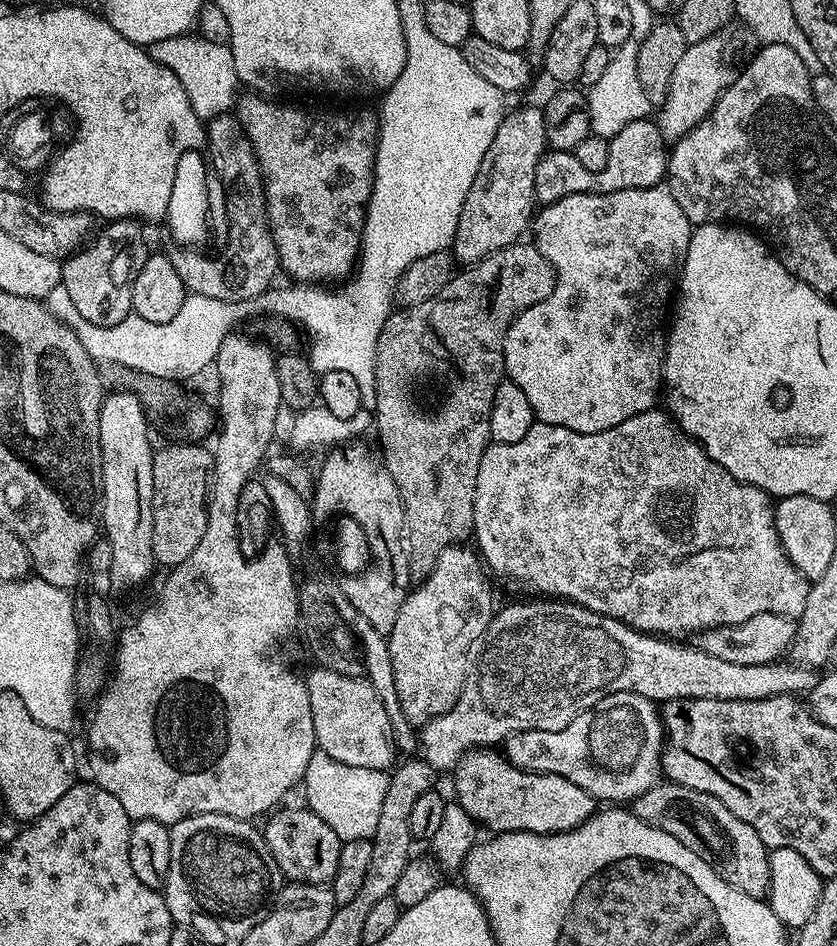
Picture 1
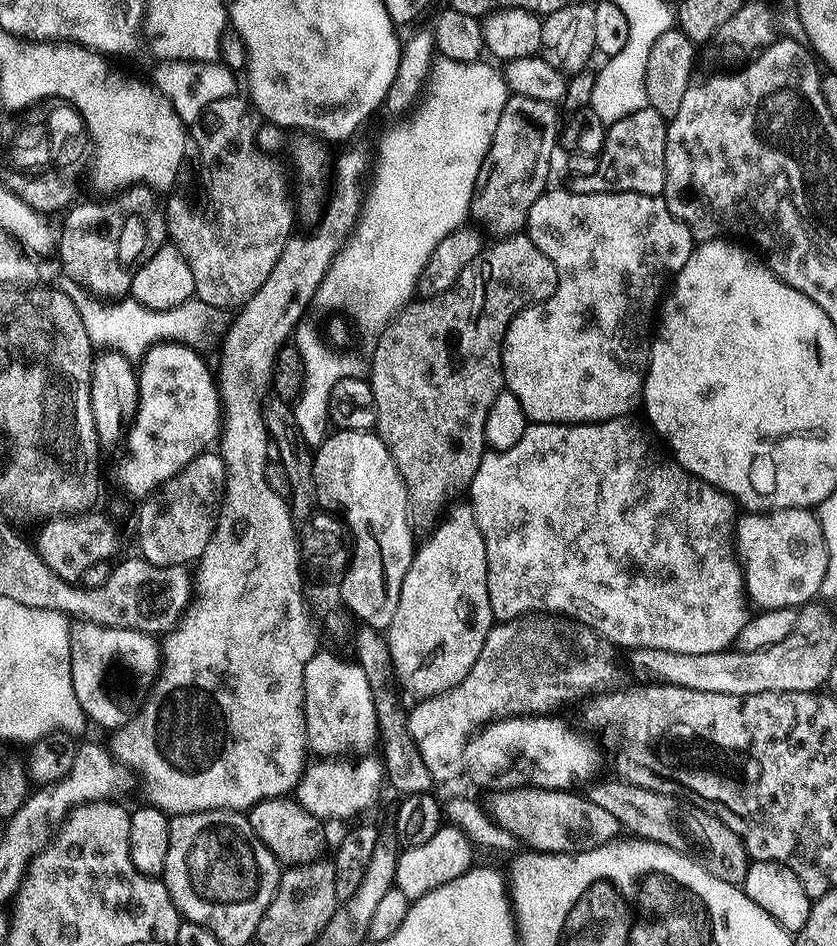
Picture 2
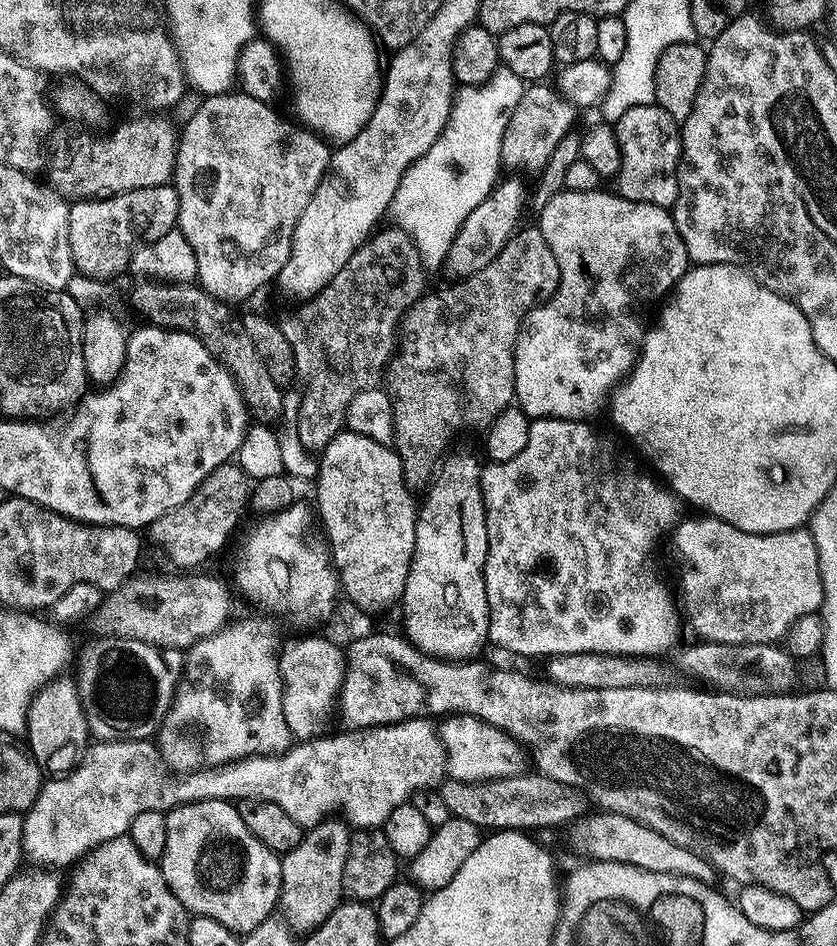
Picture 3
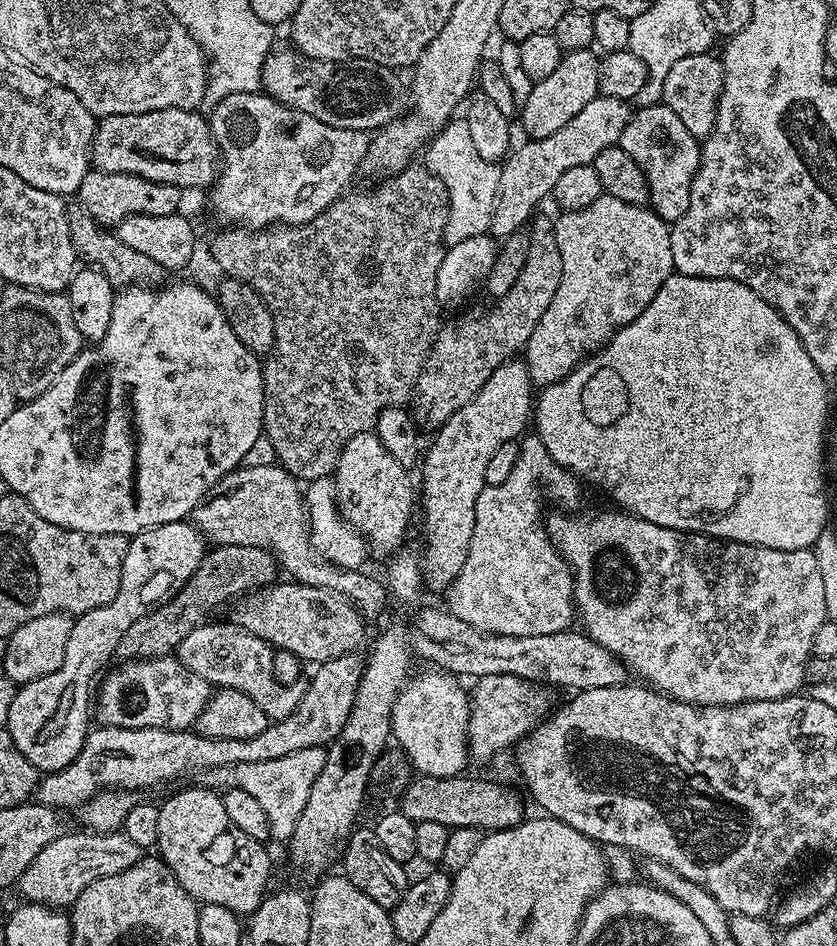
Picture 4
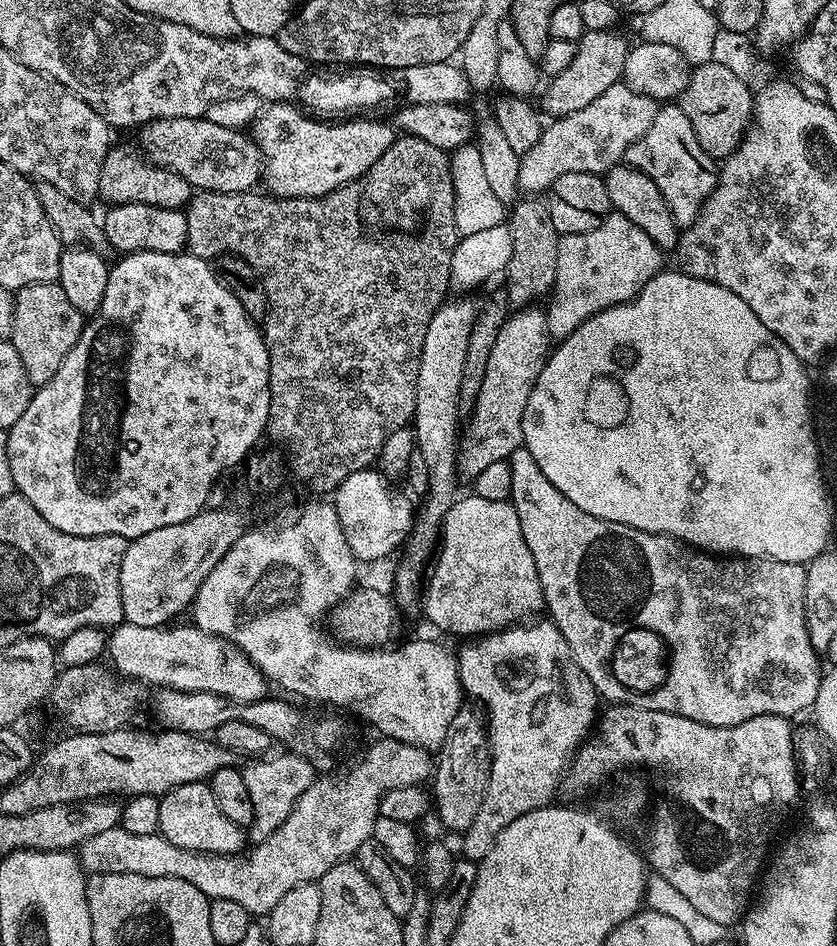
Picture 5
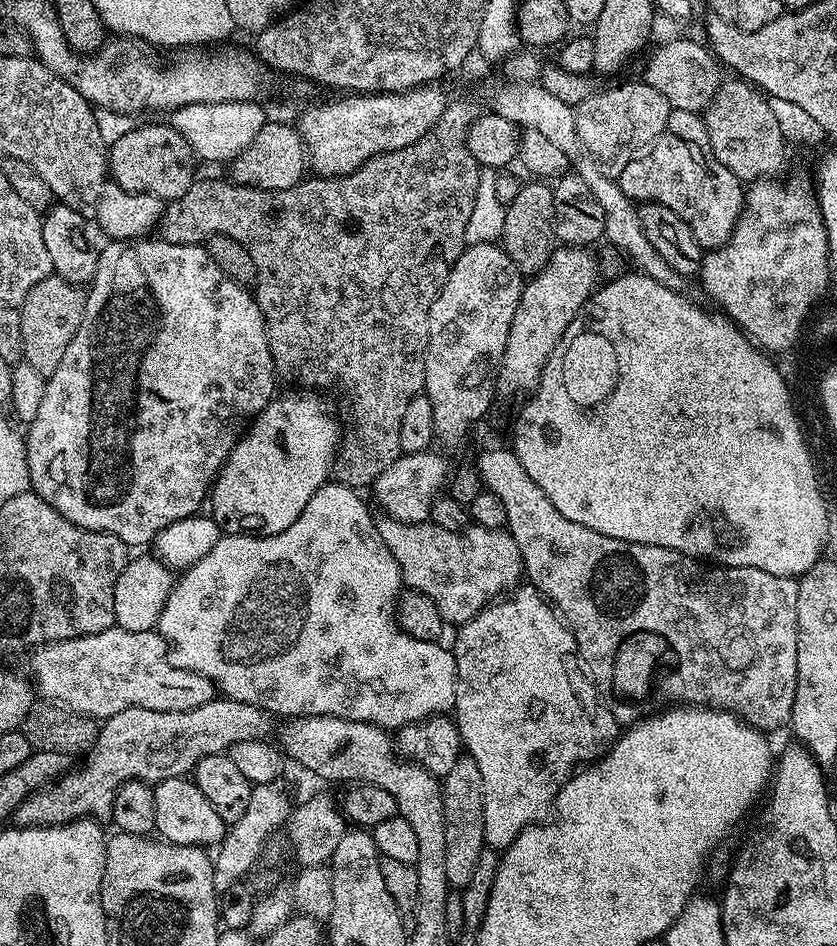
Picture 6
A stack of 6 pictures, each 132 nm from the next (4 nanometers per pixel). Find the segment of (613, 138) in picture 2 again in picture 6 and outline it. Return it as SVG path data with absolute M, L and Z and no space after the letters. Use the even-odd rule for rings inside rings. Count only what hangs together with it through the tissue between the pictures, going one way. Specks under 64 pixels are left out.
M674 108L662 134L647 152L628 163L618 183L634 202L661 204L678 214L705 250L724 247L744 212L745 185L714 158L706 126L695 112Z

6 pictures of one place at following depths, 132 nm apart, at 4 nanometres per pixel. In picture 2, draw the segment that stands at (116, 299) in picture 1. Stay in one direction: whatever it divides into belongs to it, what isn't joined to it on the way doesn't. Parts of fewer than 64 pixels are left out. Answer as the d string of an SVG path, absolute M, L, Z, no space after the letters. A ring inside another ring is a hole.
M129 186L116 196L113 200L104 200L101 204L83 204L83 202L77 203L75 206L68 209L66 215L63 217L64 225L61 223L58 228L58 261L60 260L60 268L62 272L69 275L75 282L78 282L82 287L92 292L94 295L101 298L124 298L131 293L132 279L136 273L136 269L140 267L142 261L149 260L156 251L163 246L168 240L168 217L166 215L165 205L160 204L157 189L147 186Z

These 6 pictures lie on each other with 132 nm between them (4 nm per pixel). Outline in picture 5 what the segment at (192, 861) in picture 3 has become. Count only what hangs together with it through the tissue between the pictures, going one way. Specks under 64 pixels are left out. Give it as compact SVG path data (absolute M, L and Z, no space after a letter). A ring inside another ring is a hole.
M204 782L178 786L174 790L165 792L160 797L158 822L160 835L174 842L174 846L182 846L186 850L210 852L217 856L231 856L239 853L246 844L245 829L230 822L230 818L226 818L226 814L218 810L218 802L214 802L212 789Z

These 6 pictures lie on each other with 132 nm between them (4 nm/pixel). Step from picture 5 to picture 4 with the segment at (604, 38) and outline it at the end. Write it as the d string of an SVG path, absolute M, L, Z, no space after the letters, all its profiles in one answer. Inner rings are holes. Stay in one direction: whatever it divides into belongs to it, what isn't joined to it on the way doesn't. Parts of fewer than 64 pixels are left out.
M583 48L564 55L562 62L558 62L558 70L553 70L547 78L535 81L518 112L518 121L524 127L523 135L537 140L562 130L562 126L566 126L566 122L570 122L570 118L574 118L574 114L586 106L586 102L598 95L600 62L601 57L595 51Z

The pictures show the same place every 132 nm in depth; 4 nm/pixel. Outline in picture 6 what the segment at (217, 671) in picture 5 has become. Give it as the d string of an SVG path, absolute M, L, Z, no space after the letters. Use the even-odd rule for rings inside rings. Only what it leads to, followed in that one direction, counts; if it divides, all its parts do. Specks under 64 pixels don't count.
M107 628L98 634L90 634L89 636L79 636L78 638L70 638L69 640L55 640L53 644L41 644L31 653L32 656L32 672L30 671L31 679L34 681L34 688L37 693L40 692L45 701L68 709L71 712L79 713L81 716L91 718L107 718L118 714L127 708L149 708L150 710L162 710L163 712L181 712L182 710L194 710L198 706L202 706L206 702L217 699L218 689L212 681L208 680L202 674L191 672L185 668L179 668L177 664L172 663L167 644L164 643L163 636L159 631L151 632L131 632L125 628Z

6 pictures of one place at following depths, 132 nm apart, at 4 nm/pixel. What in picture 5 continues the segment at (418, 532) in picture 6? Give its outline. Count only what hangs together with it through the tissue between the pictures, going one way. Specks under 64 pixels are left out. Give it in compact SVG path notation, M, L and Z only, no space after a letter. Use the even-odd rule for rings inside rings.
M468 494L465 500L464 497L455 500L444 516L438 541L439 556L440 561L431 565L430 575L422 588L422 616L434 627L452 636L479 638L489 632L527 621L537 615L536 611L544 608L538 570L534 566L530 546L526 546L526 538L522 538L520 519L511 500L486 502L486 498L478 498L475 494Z

